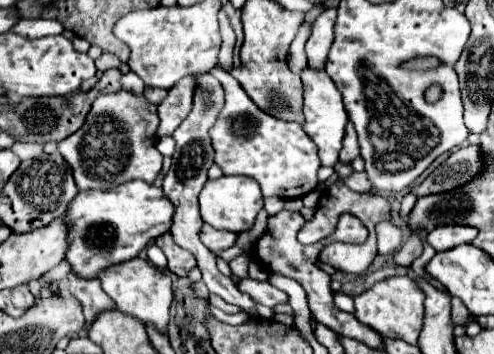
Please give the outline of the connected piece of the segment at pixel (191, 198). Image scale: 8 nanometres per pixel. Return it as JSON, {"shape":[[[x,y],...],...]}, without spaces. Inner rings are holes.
{"shape":[[[210,72],[200,74],[200,76],[198,76],[198,90],[196,90],[196,94],[194,94],[192,112],[190,112],[190,116],[180,124],[180,128],[172,134],[174,140],[176,140],[176,150],[174,150],[174,156],[172,156],[172,166],[170,166],[170,170],[168,170],[166,178],[164,178],[164,184],[162,184],[164,194],[166,194],[168,200],[174,204],[174,218],[172,218],[170,234],[172,234],[174,242],[176,242],[180,248],[184,248],[184,250],[188,250],[188,252],[194,254],[194,258],[196,258],[196,262],[198,262],[198,268],[200,268],[200,272],[202,272],[202,280],[204,280],[204,284],[208,286],[208,292],[220,296],[220,298],[226,300],[228,304],[242,306],[242,310],[246,312],[254,308],[262,319],[272,319],[275,313],[270,307],[256,304],[256,302],[250,300],[250,298],[246,298],[246,294],[238,292],[238,288],[234,286],[234,282],[232,282],[228,276],[220,274],[220,270],[216,268],[216,254],[210,252],[210,250],[200,242],[200,238],[198,238],[200,228],[202,228],[202,224],[204,224],[202,218],[200,218],[200,212],[198,212],[198,194],[200,194],[202,186],[206,184],[206,180],[208,180],[206,172],[208,172],[208,168],[210,168],[212,162],[214,162],[214,160],[212,160],[212,158],[214,158],[214,150],[212,150],[212,146],[210,146],[208,128],[216,122],[216,116],[218,116],[218,112],[222,110],[222,106],[224,106],[224,90],[222,90],[222,86],[220,86],[220,82],[218,82]]]}

